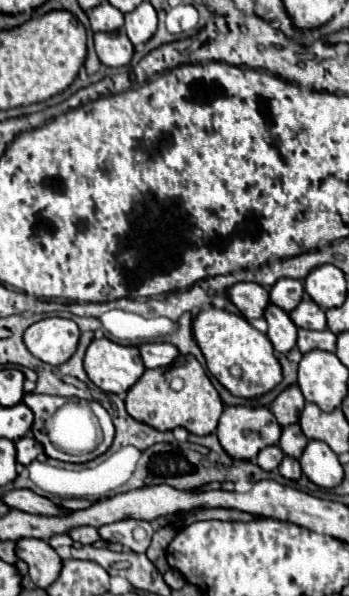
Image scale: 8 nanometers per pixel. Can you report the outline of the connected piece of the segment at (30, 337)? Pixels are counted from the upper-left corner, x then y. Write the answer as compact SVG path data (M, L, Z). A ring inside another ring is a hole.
M45 318L25 330L25 344L29 352L45 364L59 366L73 356L79 342L79 328L67 318Z

